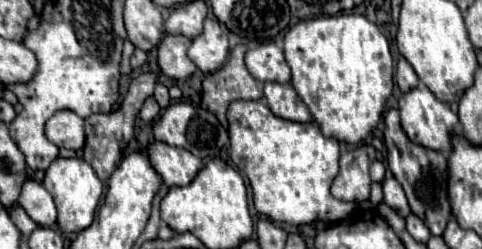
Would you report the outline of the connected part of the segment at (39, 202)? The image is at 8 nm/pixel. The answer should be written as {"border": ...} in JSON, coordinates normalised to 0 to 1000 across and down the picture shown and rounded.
{"border":[[[54,719],[46,735],[46,767],[41,767],[41,791],[37,791],[37,823],[50,831],[50,847],[79,904],[108,912],[116,896],[116,831],[112,831],[108,783],[75,719]]]}

